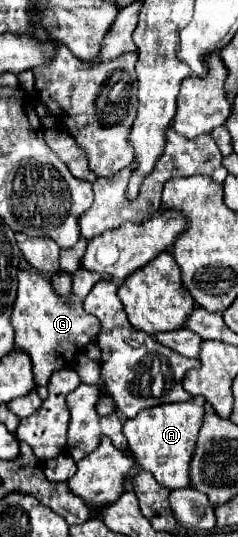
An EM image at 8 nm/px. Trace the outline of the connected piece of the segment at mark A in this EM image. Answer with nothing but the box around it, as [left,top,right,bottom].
[123,396,203,488]

